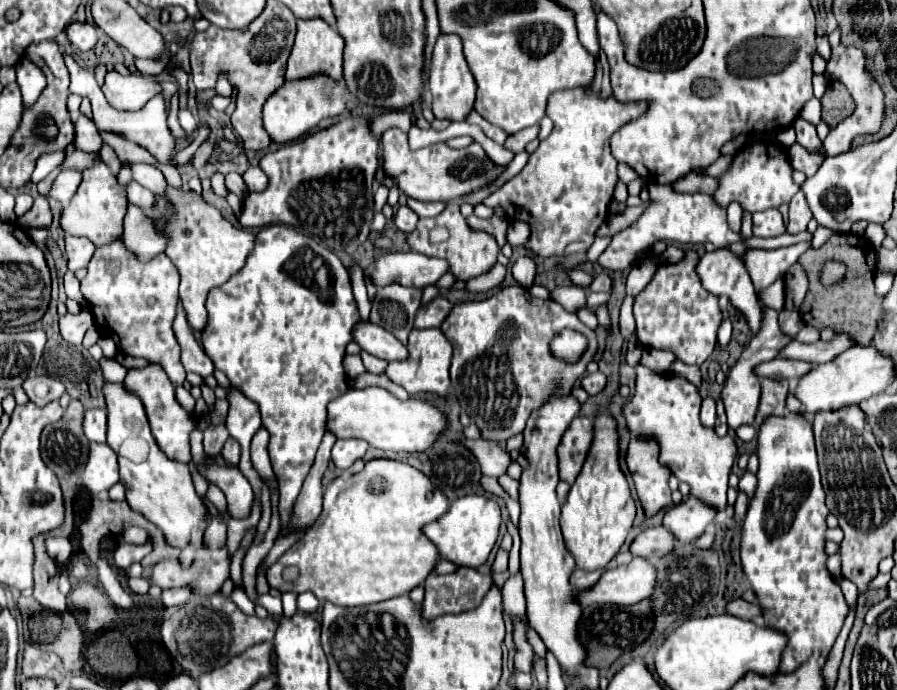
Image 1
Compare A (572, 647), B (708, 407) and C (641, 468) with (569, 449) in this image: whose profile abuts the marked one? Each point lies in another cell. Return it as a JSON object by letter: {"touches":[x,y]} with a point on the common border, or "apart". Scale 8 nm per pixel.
{"A":{"touches":[558,445]},"B":"apart","C":"apart"}

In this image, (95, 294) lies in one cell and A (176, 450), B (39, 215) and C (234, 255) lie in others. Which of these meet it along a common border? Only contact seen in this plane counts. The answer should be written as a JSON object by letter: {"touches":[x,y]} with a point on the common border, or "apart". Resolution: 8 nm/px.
{"A":{"touches":[164,372]},"B":"apart","C":{"touches":[178,272]}}

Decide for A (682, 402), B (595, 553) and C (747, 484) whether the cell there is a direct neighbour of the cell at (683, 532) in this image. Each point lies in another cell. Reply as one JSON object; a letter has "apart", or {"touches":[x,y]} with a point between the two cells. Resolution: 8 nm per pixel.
{"A":{"touches":[705,501]},"B":"apart","C":"apart"}

